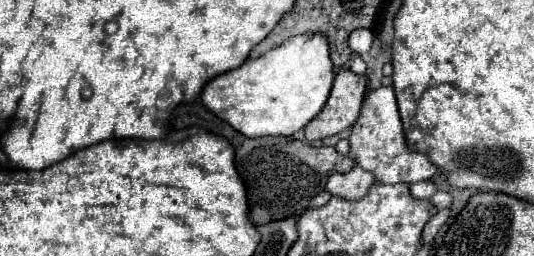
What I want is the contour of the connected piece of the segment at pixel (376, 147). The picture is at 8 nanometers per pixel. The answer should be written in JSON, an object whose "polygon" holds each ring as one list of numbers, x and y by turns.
{"polygon":[[379,87,367,93,361,115,357,123,353,125,353,133,349,137,351,149,349,155,355,159,355,163,375,175,377,183,385,185,395,185,395,183,417,183,417,181,427,181,437,173,437,167,429,161,425,153,411,151,405,145,403,139,403,125,395,101,393,87]]}

